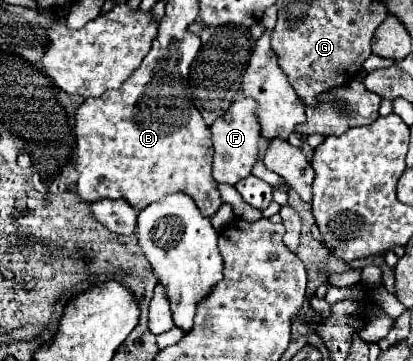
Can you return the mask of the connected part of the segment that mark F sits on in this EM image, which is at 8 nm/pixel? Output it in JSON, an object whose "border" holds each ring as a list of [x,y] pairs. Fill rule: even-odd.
{"border":[[[238,94],[236,102],[230,106],[230,110],[216,120],[212,126],[212,138],[214,138],[214,180],[218,184],[230,184],[236,186],[242,178],[248,178],[252,174],[252,168],[258,160],[258,120],[254,116],[254,100]]]}

